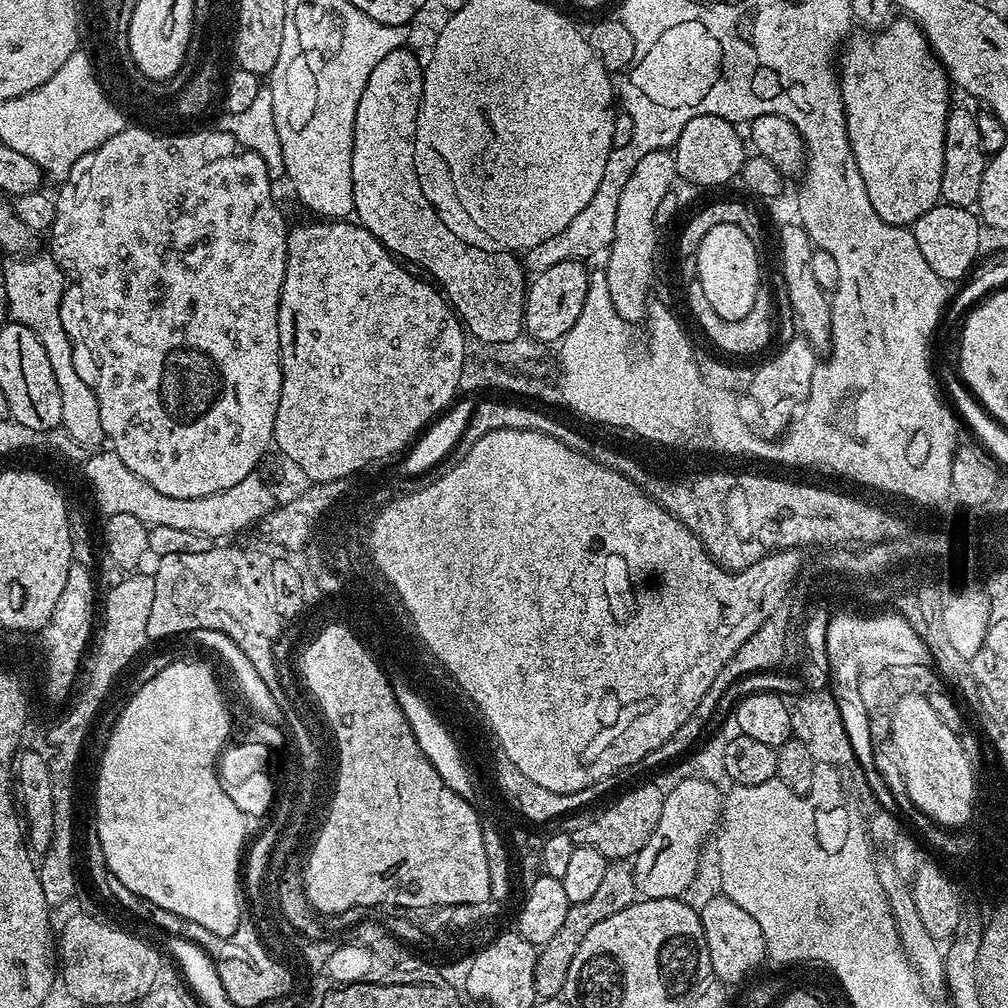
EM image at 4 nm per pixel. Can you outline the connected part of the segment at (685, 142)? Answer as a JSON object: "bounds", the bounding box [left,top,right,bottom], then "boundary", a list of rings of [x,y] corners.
{"bounds":[674,118,746,188],"boundary":[[[690,118],[690,122],[682,126],[682,134],[678,134],[678,142],[674,145],[677,177],[700,188],[716,188],[719,184],[735,181],[746,159],[746,140],[740,137],[740,131],[737,125],[731,124],[726,118]]]}

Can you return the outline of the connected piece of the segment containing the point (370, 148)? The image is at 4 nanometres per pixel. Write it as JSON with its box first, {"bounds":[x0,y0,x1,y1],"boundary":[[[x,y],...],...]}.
{"bounds":[352,47,526,346],"boundary":[[[407,47],[390,50],[390,54],[386,54],[386,58],[378,62],[378,66],[374,66],[366,81],[366,90],[362,90],[362,98],[358,98],[358,114],[354,114],[352,151],[355,219],[366,230],[370,230],[370,234],[374,234],[378,242],[385,244],[393,256],[403,258],[409,265],[417,264],[412,265],[417,269],[425,268],[429,272],[427,275],[442,289],[448,303],[471,335],[473,332],[482,343],[492,344],[491,346],[511,345],[519,341],[519,336],[524,332],[526,269],[511,252],[487,252],[485,248],[476,248],[458,238],[452,227],[442,222],[426,194],[422,194],[422,186],[416,181],[414,142],[424,85],[424,64],[414,53],[408,51]]]}

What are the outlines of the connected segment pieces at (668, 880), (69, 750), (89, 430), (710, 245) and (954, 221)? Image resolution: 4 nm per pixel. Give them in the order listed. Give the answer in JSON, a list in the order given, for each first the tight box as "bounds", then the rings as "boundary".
[{"bounds":[631,774,722,900],"boundary":[[[688,774],[671,789],[667,789],[662,806],[662,818],[654,826],[654,834],[646,838],[646,846],[631,861],[637,893],[645,900],[680,898],[696,880],[700,868],[700,851],[704,839],[717,831],[722,819],[722,792],[711,780]]]},{"bounds":[38,574,154,901],"boundary":[[[128,574],[108,592],[104,604],[102,600],[102,623],[104,640],[100,640],[100,649],[92,652],[90,663],[86,668],[88,681],[79,689],[75,697],[76,705],[65,714],[48,732],[50,751],[50,778],[54,782],[54,838],[50,838],[50,846],[42,854],[44,861],[39,861],[38,871],[42,882],[42,894],[47,901],[64,900],[72,892],[71,865],[78,857],[76,836],[72,833],[72,811],[76,804],[72,799],[76,796],[76,767],[80,764],[80,751],[84,748],[84,739],[104,704],[104,699],[112,692],[116,679],[124,672],[124,667],[150,644],[148,639],[148,623],[150,622],[150,606],[154,606],[154,582],[152,576]]]},{"bounds":[2,255,105,450],"boundary":[[[32,255],[9,259],[12,261],[2,268],[2,275],[6,278],[8,315],[13,321],[29,327],[45,347],[62,398],[59,427],[67,432],[70,439],[81,449],[83,447],[90,448],[88,450],[99,449],[105,443],[105,439],[102,430],[102,414],[98,412],[96,390],[89,381],[87,384],[80,377],[80,372],[76,369],[76,352],[72,349],[72,340],[68,337],[64,316],[60,313],[60,307],[64,304],[65,269],[61,268],[51,255]]]},{"bounds":[694,225,762,319],"boundary":[[[737,225],[714,226],[702,238],[694,257],[696,264],[694,276],[702,284],[706,302],[710,302],[714,314],[718,314],[719,317],[740,319],[749,312],[762,279],[760,256],[756,253],[756,249],[758,244],[751,241],[745,231],[740,230]]]},{"bounds":[911,202,982,282],"boundary":[[[943,202],[926,210],[926,214],[911,225],[918,250],[922,250],[922,258],[926,258],[930,270],[945,282],[963,281],[971,273],[980,252],[980,228],[982,221],[972,208],[959,208]]]}]

